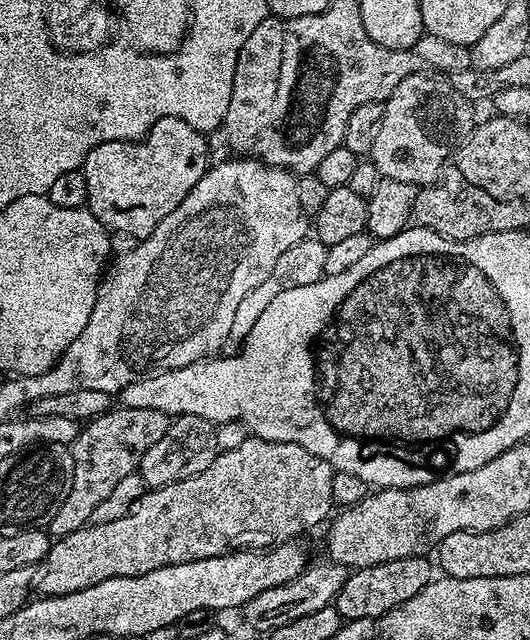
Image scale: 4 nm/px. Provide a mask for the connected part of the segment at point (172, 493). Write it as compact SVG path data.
M249 435L239 447L218 452L207 471L179 483L149 489L120 519L111 523L88 524L65 537L56 538L36 574L36 592L58 597L83 591L83 587L95 587L95 583L103 583L103 579L147 575L147 571L175 563L221 557L234 548L236 537L245 537L248 533L274 537L272 540L277 543L298 538L299 533L315 528L321 520L324 522L330 516L329 509L334 508L331 495L334 472L333 466L295 443L268 441Z

